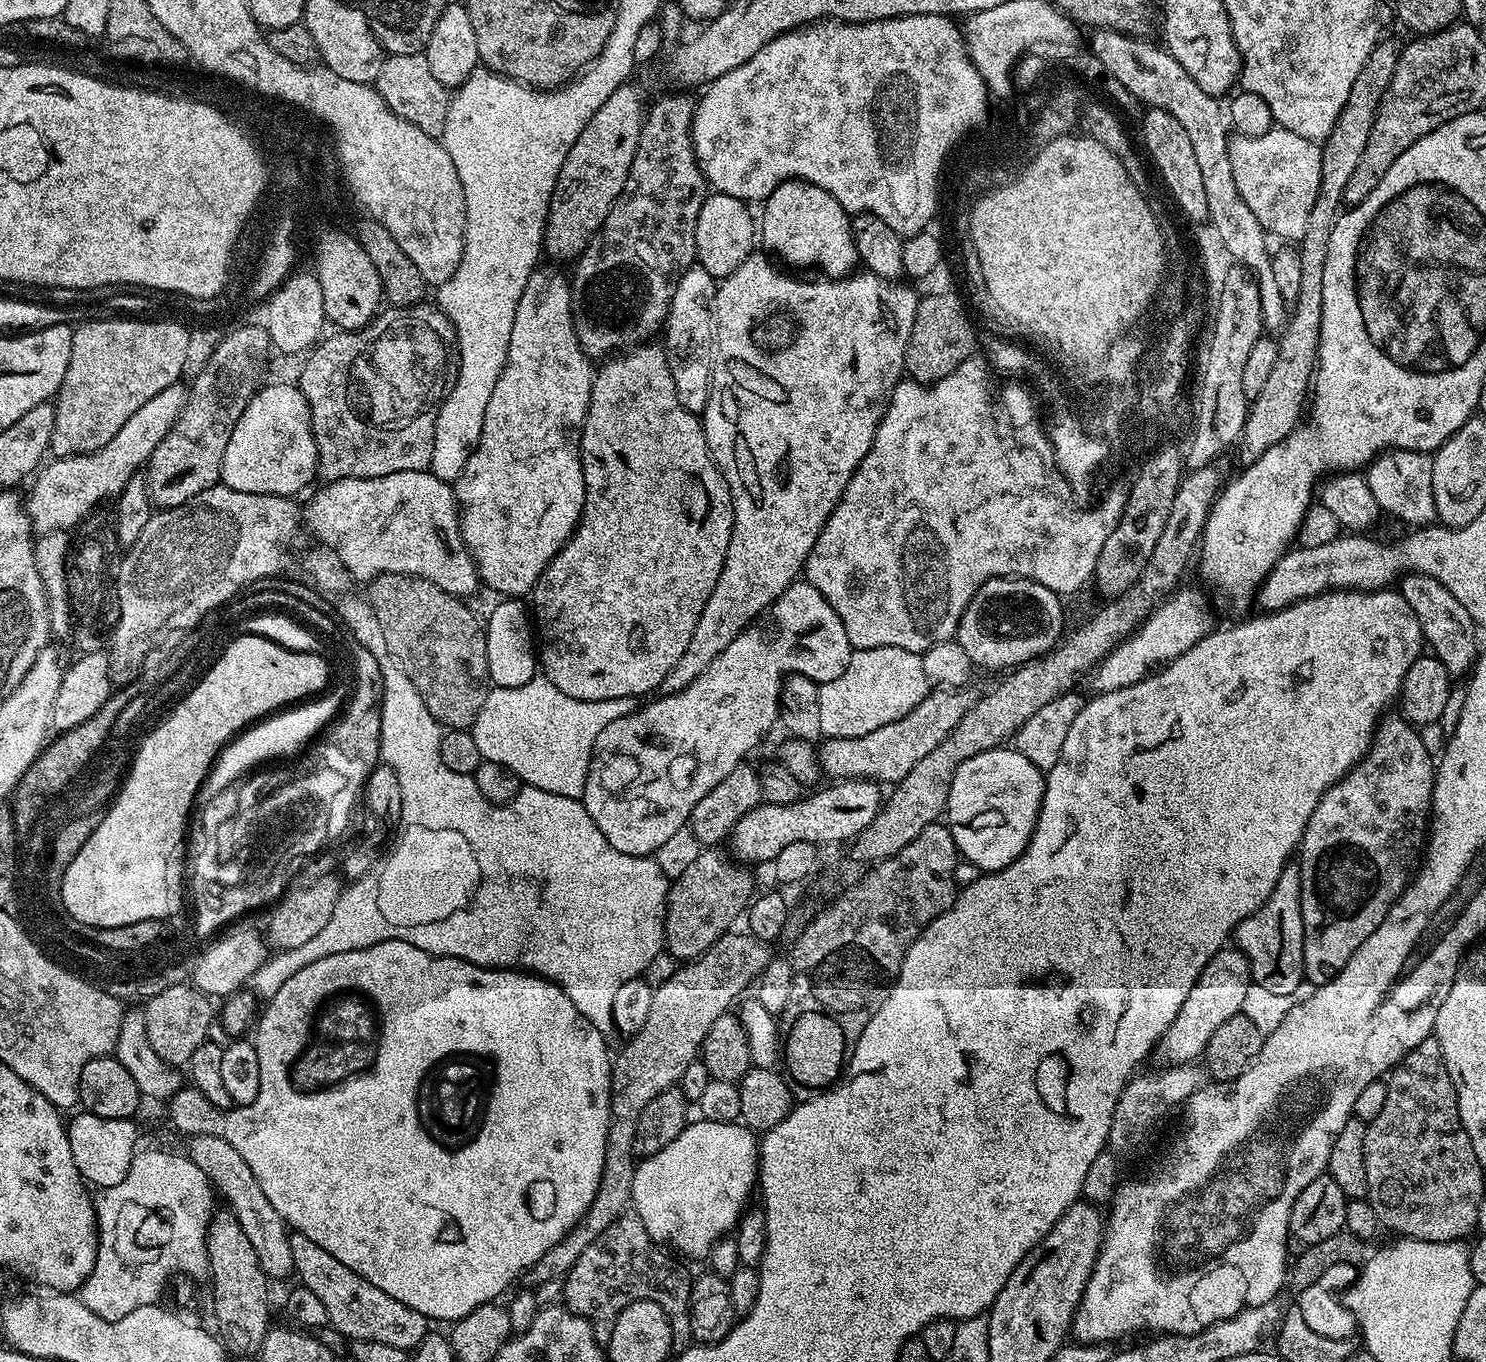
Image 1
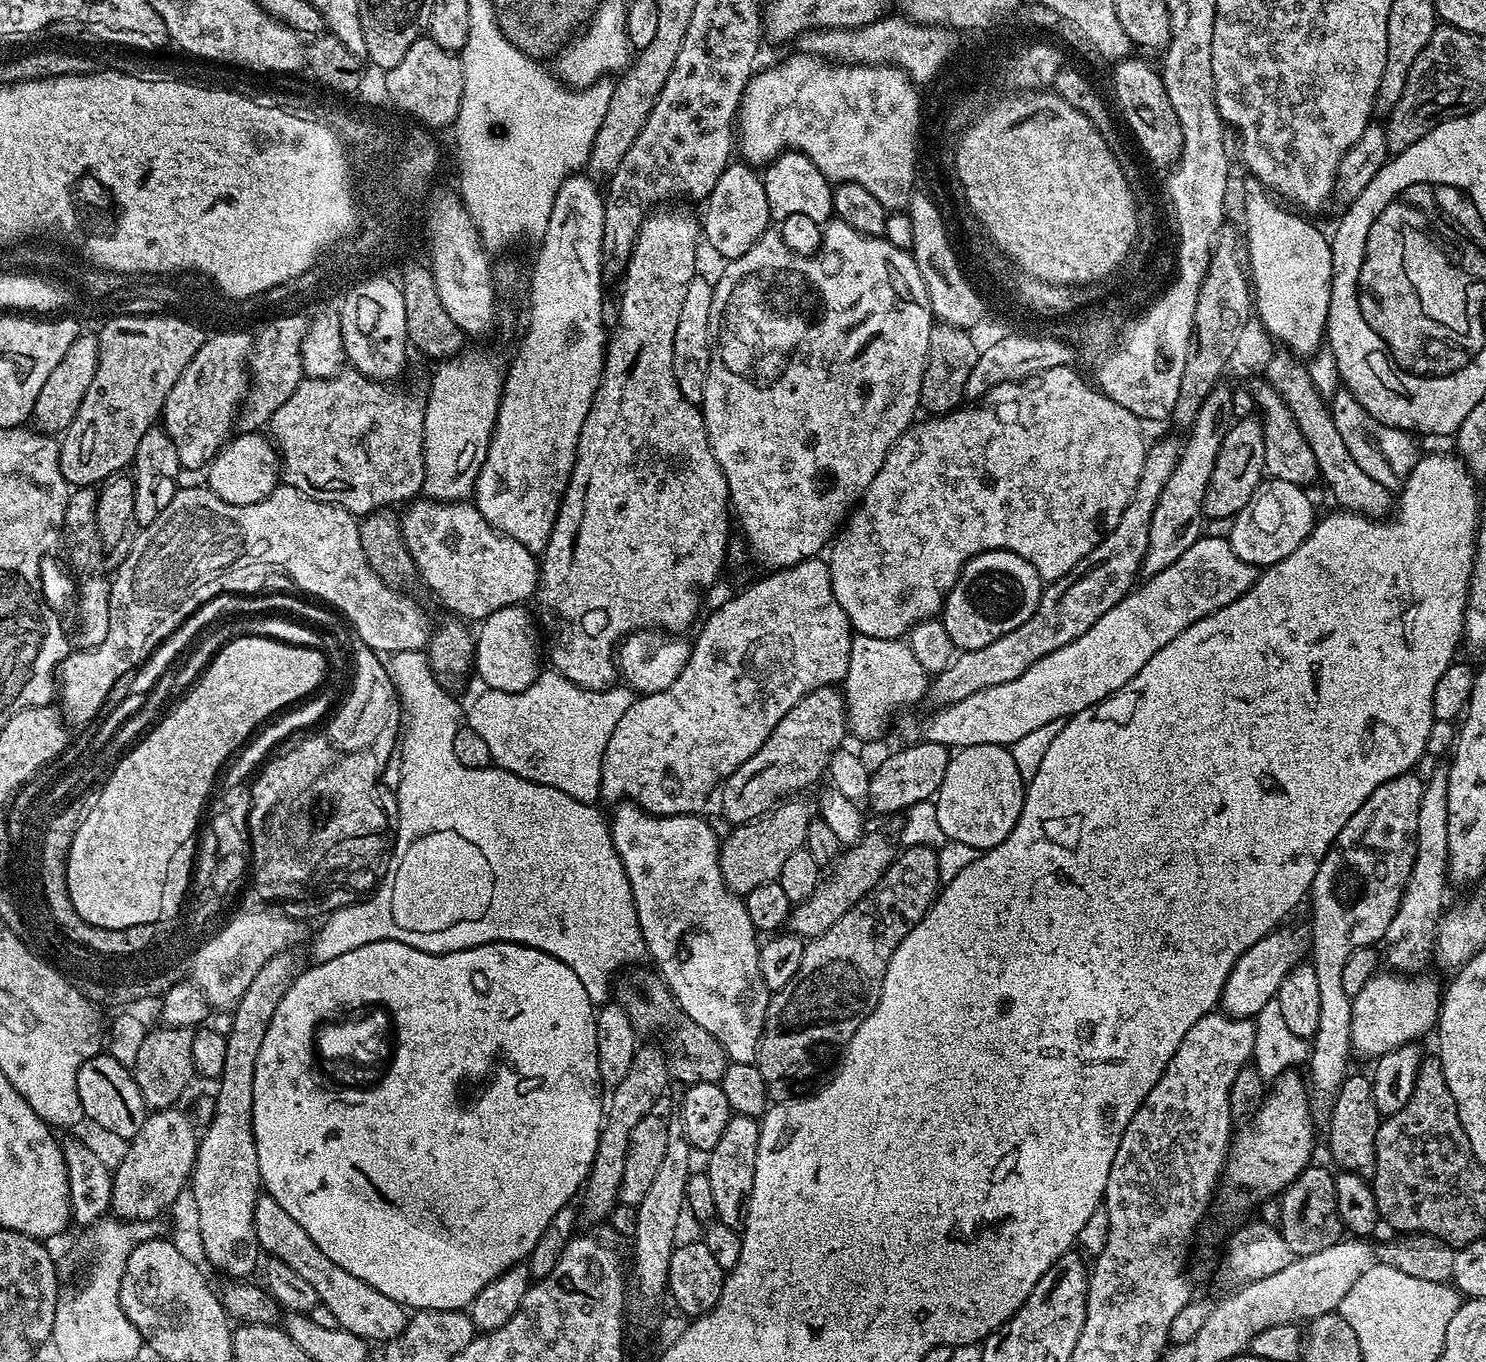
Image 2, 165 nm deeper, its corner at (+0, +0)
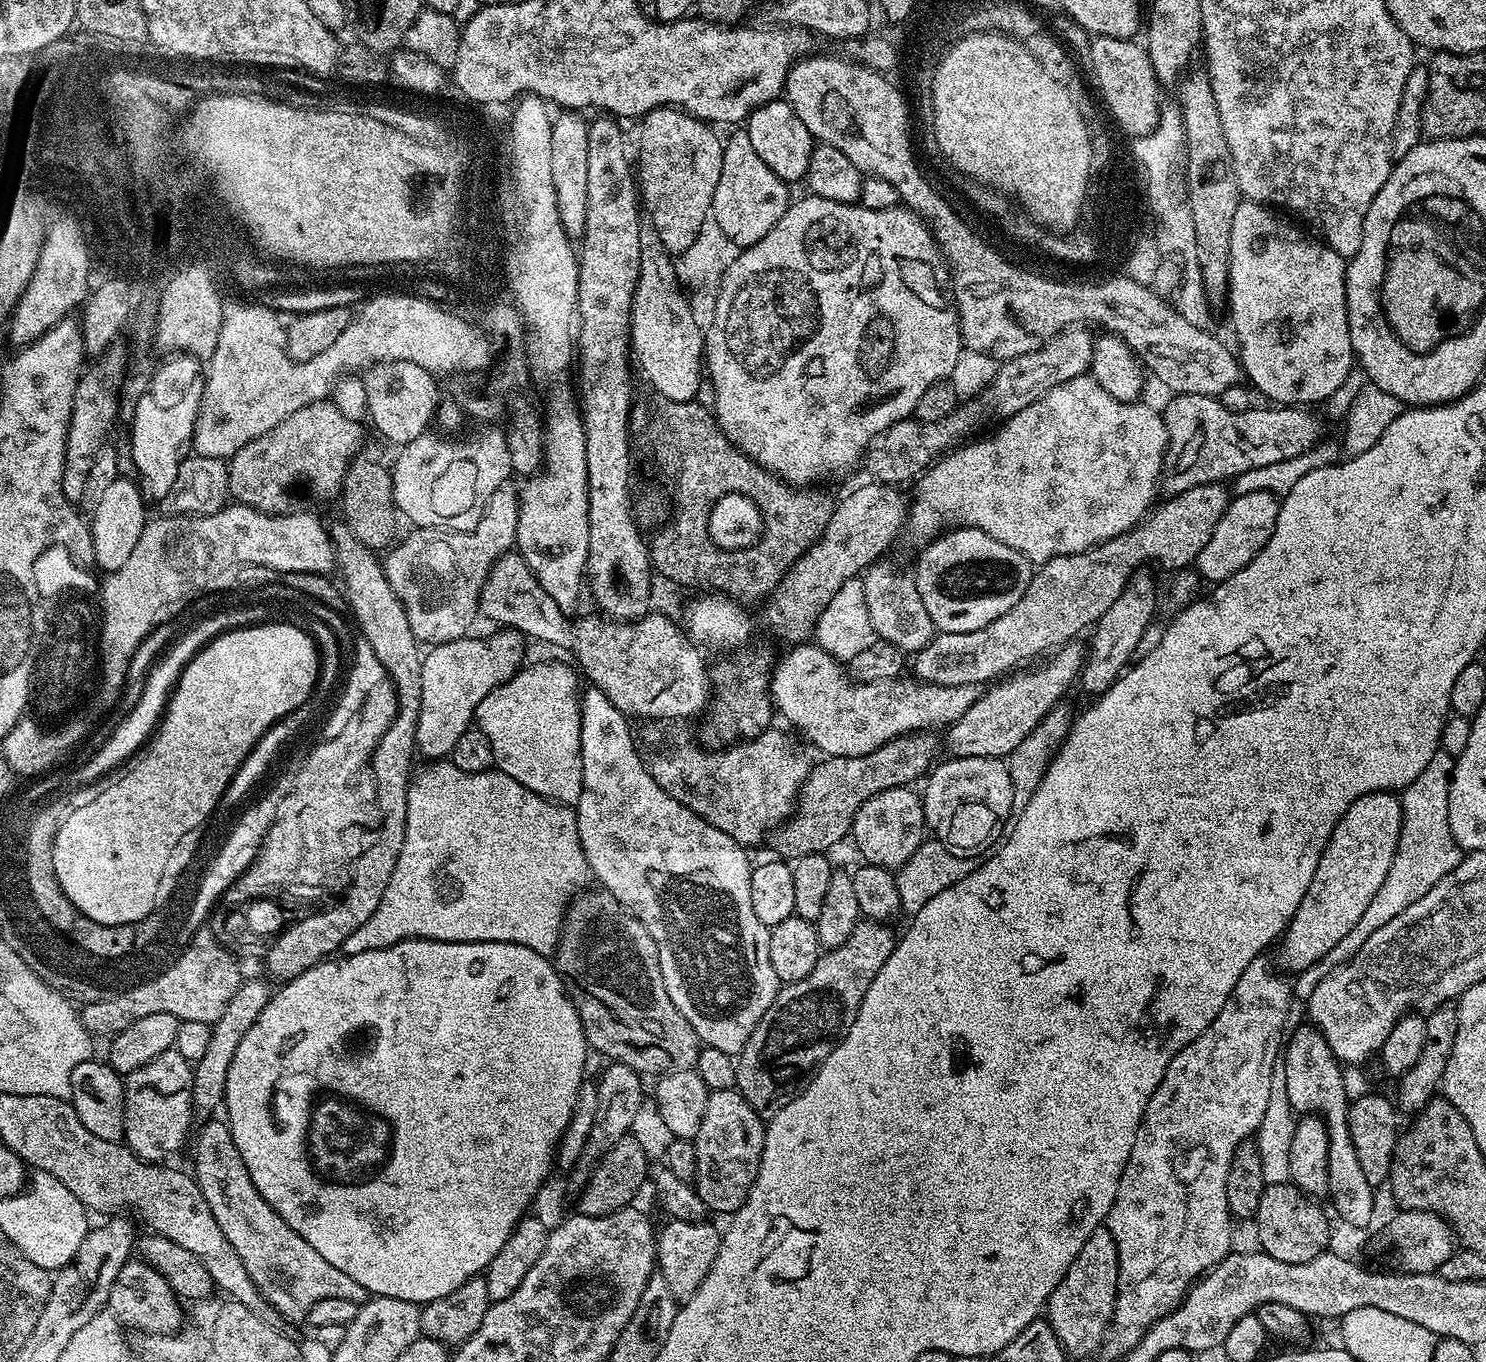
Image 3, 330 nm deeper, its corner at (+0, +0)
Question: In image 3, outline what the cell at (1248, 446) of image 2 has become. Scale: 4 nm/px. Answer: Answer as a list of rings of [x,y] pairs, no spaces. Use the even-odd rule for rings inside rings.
[[[1223,483],[1203,484],[1194,486],[1177,496],[1168,496],[1165,504],[1157,503],[1148,515],[1128,532],[1096,544],[1085,552],[1056,556],[1039,565],[1032,573],[1030,586],[1026,586],[1026,594],[1022,594],[1022,598],[1018,598],[1016,605],[1006,610],[1002,618],[994,618],[994,622],[990,622],[982,630],[970,630],[966,634],[940,632],[933,636],[932,641],[921,652],[915,653],[915,679],[938,686],[970,686],[971,684],[988,686],[1016,670],[1011,668],[1016,668],[1019,664],[1034,659],[1035,656],[1043,657],[1075,641],[1079,637],[1076,636],[1079,632],[1087,633],[1090,626],[1095,626],[1102,618],[1102,614],[1110,610],[1110,605],[1116,601],[1118,594],[1122,594],[1122,590],[1128,585],[1128,580],[1133,574],[1141,571],[1145,566],[1152,566],[1148,564],[1157,564],[1160,568],[1172,568],[1171,570],[1184,570],[1195,561],[1196,555],[1203,550],[1206,542],[1210,542],[1210,534],[1214,534],[1214,526],[1218,526],[1222,514],[1229,506],[1230,492],[1228,488],[1227,490],[1224,488],[1227,487]]]

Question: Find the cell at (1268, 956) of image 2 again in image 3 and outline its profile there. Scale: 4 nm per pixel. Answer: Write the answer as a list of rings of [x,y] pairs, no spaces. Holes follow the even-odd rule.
[[[1396,792],[1366,794],[1342,814],[1330,842],[1326,842],[1326,850],[1322,850],[1322,858],[1318,858],[1318,870],[1314,870],[1314,878],[1310,878],[1310,886],[1279,941],[1279,967],[1285,973],[1299,974],[1314,966],[1322,954],[1334,950],[1335,944],[1350,934],[1374,894],[1378,894],[1378,886],[1390,874],[1401,826],[1402,806]]]

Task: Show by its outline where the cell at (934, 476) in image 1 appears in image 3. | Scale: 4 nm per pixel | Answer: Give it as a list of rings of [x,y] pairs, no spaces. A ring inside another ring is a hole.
[[[1091,374],[1070,378],[1070,382],[1062,382],[1058,386],[1054,386],[1054,390],[1050,390],[1042,398],[1030,402],[1030,406],[1018,410],[1018,414],[1007,417],[1001,423],[1004,425],[989,440],[982,440],[978,444],[967,443],[935,461],[915,481],[916,493],[911,493],[910,496],[907,531],[909,533],[912,531],[920,542],[927,542],[953,528],[977,528],[990,534],[990,538],[998,538],[998,542],[1002,542],[1002,546],[1010,546],[1010,550],[1018,550],[1036,566],[1042,565],[1056,556],[1085,552],[1096,544],[1128,532],[1148,515],[1157,499],[1157,497],[1155,498],[1156,488],[1158,492],[1158,485],[1161,483],[1164,471],[1164,451],[1168,448],[1168,435],[1163,415],[1157,409],[1155,412],[1154,409],[1142,403],[1122,402],[1111,397]]]

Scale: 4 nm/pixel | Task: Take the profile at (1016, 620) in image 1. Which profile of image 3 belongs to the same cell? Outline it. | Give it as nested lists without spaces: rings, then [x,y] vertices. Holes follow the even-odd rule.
[[[953,528],[927,541],[921,548],[924,549],[914,569],[918,594],[922,594],[922,606],[926,606],[926,614],[930,614],[932,625],[940,632],[966,634],[970,630],[982,630],[994,622],[994,618],[1002,618],[1006,610],[1013,608],[1032,581],[1034,565],[1031,560],[977,528]]]

